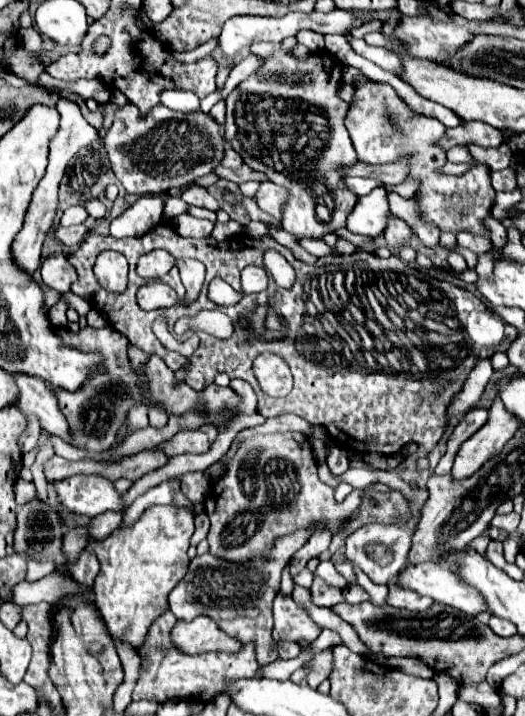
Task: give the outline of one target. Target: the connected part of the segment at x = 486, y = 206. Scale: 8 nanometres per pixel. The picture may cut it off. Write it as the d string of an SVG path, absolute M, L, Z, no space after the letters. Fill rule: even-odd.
M363 73L353 81L355 101L349 107L345 117L345 127L353 141L359 161L371 165L387 165L395 163L401 157L413 153L408 162L408 177L420 180L415 194L419 207L419 217L425 223L435 223L441 233L461 233L467 231L471 235L489 237L491 231L485 227L485 219L491 215L491 207L495 203L495 189L491 187L491 169L483 163L473 165L463 175L445 175L439 169L447 163L447 153L439 145L445 137L447 127L435 119L415 113L389 83L379 83Z

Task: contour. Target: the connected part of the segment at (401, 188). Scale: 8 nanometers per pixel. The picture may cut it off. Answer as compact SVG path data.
M407 179L401 185L385 185L385 189L387 191L395 191L395 193L399 193L405 199L411 199L413 191L417 191L417 183L413 183L413 179Z

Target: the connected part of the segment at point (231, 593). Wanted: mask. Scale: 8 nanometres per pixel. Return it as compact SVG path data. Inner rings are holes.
M297 531L293 535L285 535L277 539L271 555L267 561L253 559L249 563L225 563L209 553L195 557L189 565L185 579L169 593L169 609L181 621L193 621L195 617L207 615L231 637L239 639L243 645L255 645L255 657L259 665L271 663L277 659L277 643L271 637L273 629L273 615L271 603L279 591L281 571L291 555L305 543L309 531Z

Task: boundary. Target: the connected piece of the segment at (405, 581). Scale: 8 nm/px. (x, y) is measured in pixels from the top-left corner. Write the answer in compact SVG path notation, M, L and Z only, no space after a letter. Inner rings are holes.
M419 563L407 565L395 579L401 589L415 591L419 595L427 595L437 603L455 607L463 613L477 615L479 611L487 611L485 601L473 587L463 587L463 583L449 571L449 567L439 563Z

